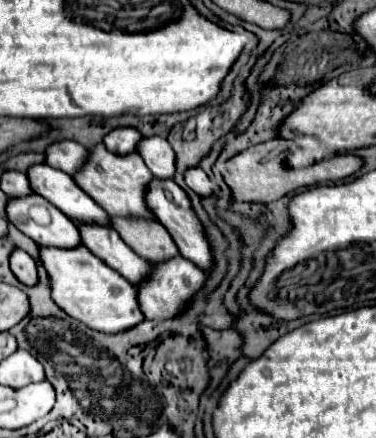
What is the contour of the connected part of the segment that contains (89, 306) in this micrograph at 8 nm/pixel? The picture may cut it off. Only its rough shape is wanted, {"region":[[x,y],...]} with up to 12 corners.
{"region":[[41,247],[53,301],[101,333],[145,315],[137,287],[87,247]]}

